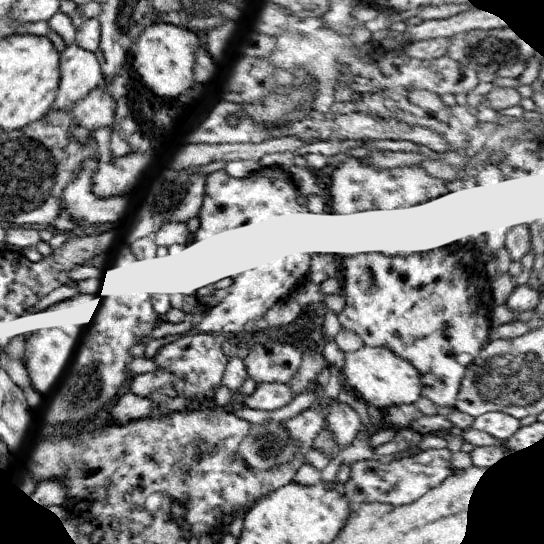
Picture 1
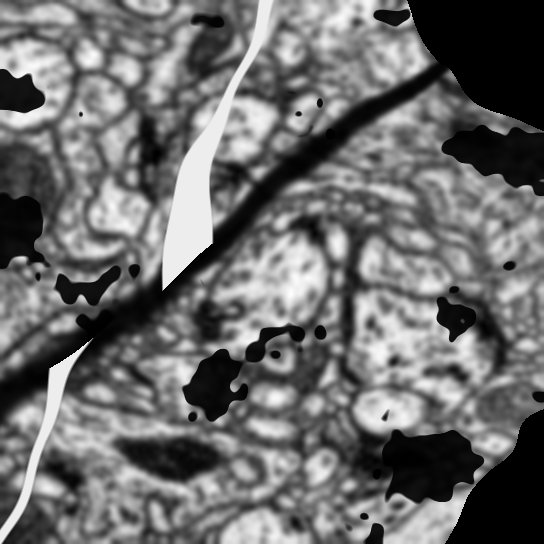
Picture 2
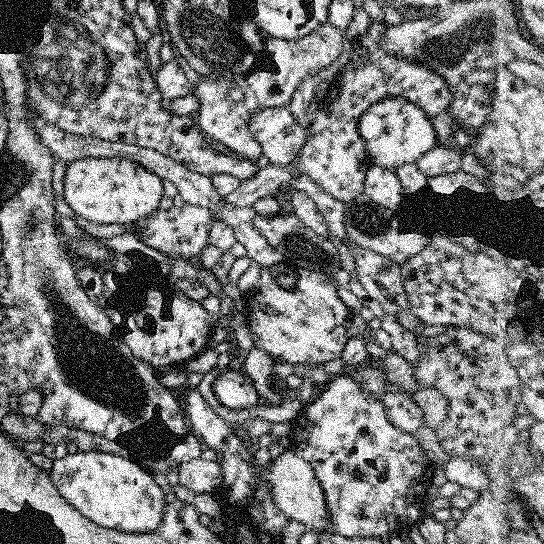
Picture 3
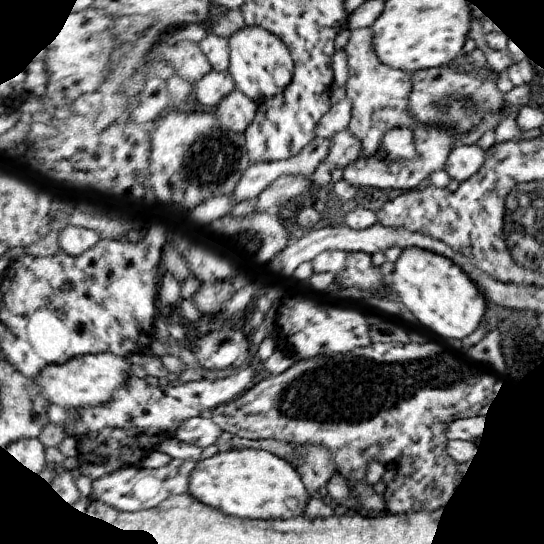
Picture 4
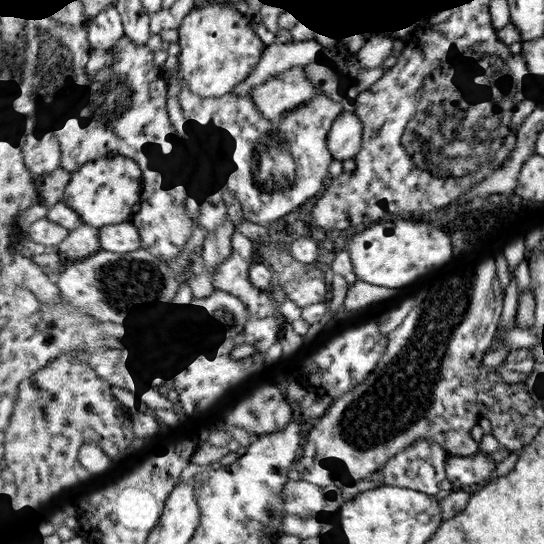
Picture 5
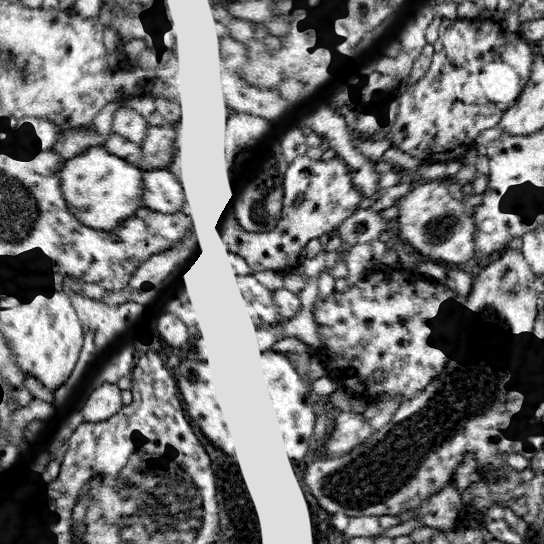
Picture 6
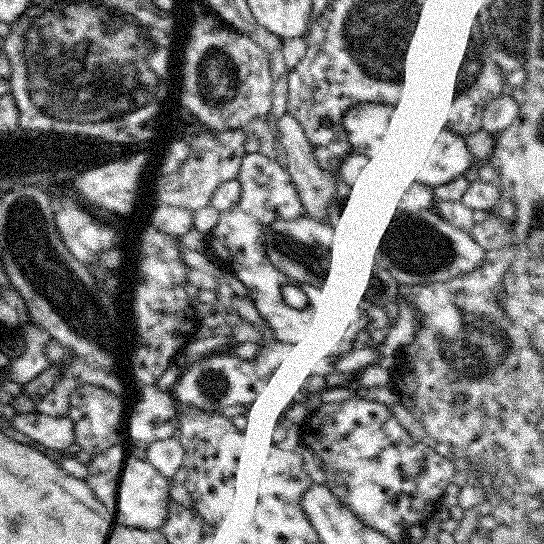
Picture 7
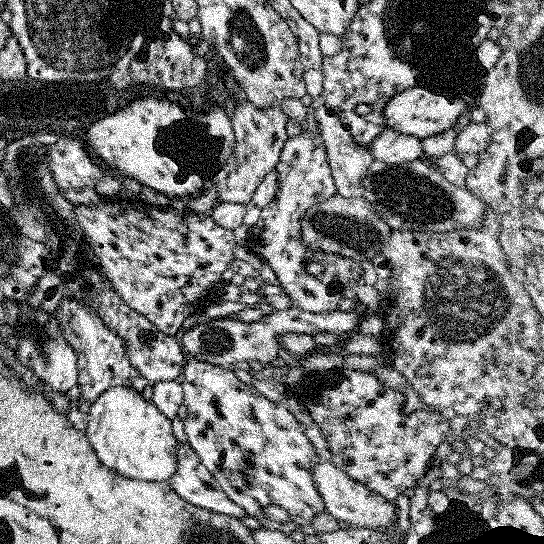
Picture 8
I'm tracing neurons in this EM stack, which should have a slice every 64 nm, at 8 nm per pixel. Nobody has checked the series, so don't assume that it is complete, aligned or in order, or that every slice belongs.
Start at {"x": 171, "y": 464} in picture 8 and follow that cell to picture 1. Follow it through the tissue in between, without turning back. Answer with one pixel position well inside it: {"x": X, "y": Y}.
{"x": 296, "y": 520}

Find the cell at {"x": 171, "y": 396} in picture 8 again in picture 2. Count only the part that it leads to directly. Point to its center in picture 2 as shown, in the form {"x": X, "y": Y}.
{"x": 318, "y": 467}

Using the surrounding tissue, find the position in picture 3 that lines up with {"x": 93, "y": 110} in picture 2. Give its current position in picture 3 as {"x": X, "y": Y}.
{"x": 314, "y": 49}

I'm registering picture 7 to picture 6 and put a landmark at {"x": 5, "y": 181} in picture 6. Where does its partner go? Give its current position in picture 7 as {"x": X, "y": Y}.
{"x": 463, "y": 73}

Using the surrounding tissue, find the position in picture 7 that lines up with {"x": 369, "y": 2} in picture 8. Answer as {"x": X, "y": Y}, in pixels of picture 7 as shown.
{"x": 327, "y": 8}

